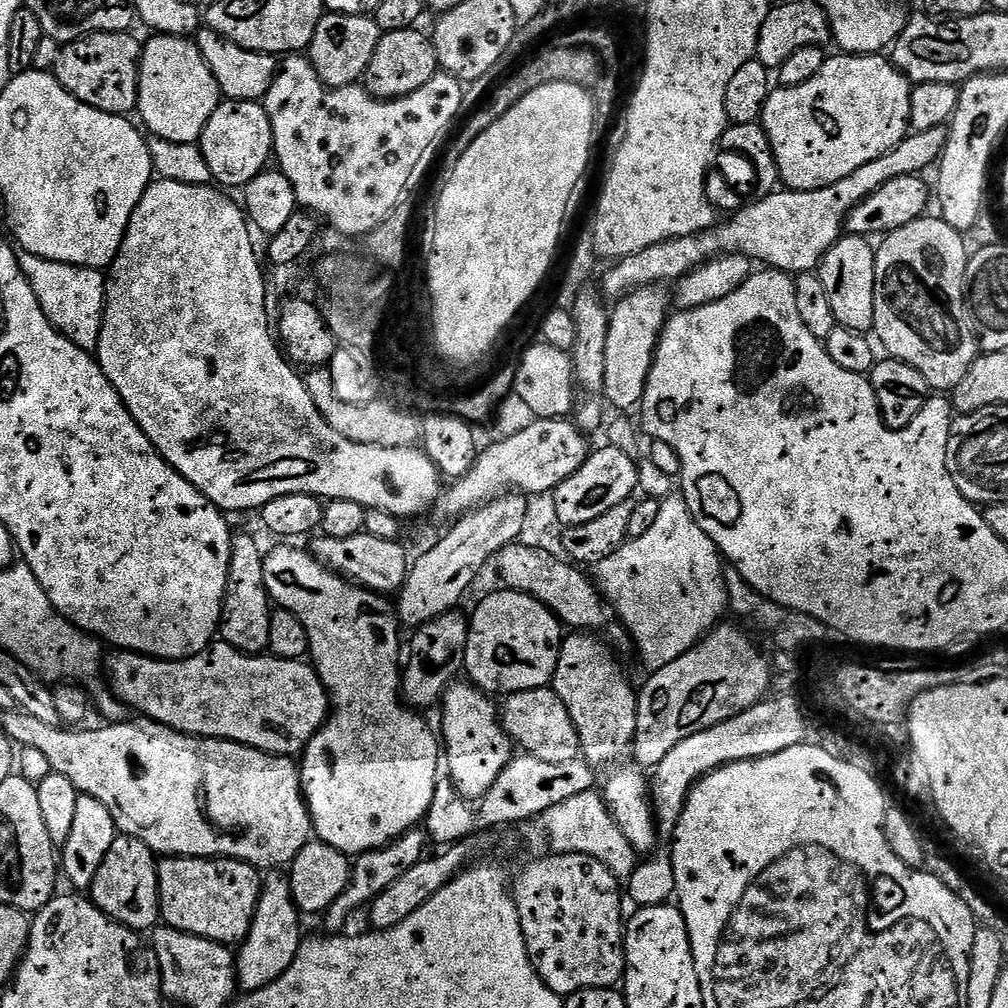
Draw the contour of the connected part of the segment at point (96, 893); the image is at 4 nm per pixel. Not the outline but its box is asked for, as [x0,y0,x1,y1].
[90,835,162,934]

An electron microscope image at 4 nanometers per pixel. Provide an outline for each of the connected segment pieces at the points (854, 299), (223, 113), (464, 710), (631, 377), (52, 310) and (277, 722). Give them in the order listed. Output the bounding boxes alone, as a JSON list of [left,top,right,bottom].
[[818,235,876,334],[198,100,274,190],[440,682,514,802],[603,286,670,412],[17,250,106,353],[104,640,330,756]]

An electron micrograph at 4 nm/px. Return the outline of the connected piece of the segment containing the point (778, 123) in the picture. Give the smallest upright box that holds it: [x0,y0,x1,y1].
[759,55,912,192]

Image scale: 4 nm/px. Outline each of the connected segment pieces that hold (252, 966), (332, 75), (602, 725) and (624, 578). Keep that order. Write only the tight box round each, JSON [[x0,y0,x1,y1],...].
[[236,874,302,993],[306,12,381,88],[550,630,637,766],[594,494,728,670]]

